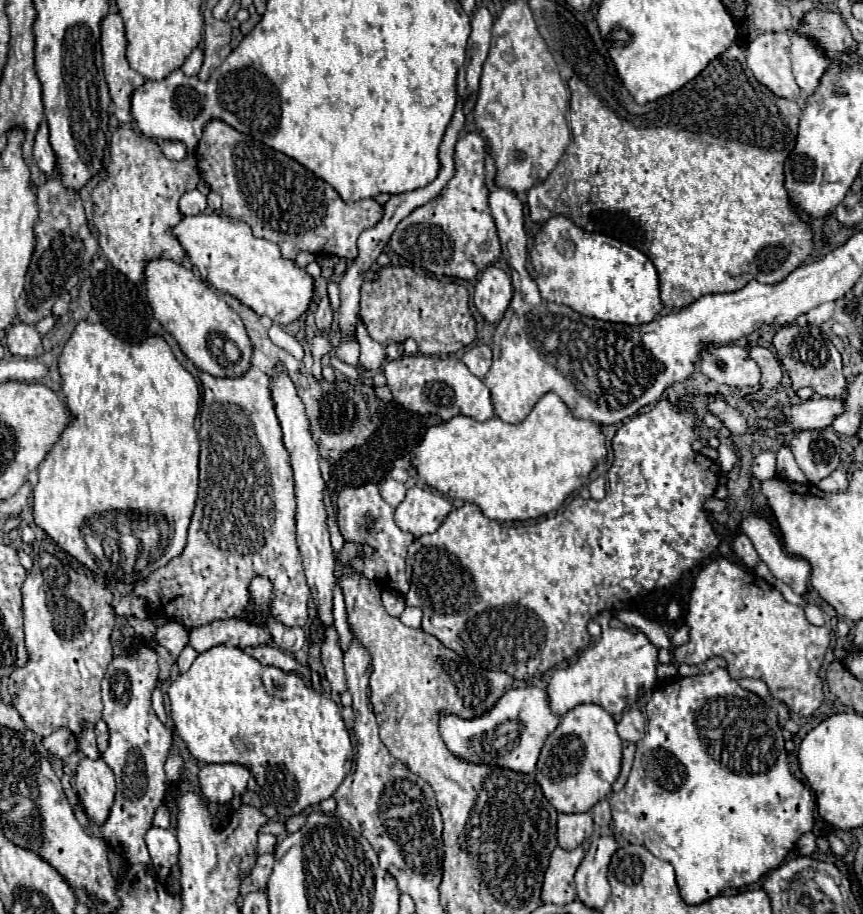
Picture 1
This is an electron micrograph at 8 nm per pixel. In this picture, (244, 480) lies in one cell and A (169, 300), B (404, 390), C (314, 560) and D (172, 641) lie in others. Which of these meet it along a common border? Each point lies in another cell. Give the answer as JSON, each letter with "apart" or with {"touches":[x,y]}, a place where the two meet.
{"A":{"touches":[225,377]},"B":"apart","C":{"touches":[293,489]},"D":{"touches":[180,624]}}

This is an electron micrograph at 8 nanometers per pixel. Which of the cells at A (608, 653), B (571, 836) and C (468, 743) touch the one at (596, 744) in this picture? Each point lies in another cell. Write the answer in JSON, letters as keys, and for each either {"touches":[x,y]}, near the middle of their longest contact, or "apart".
{"A":{"touches":[588,703]},"B":{"touches":[574,812]},"C":{"touches":[543,744]}}

